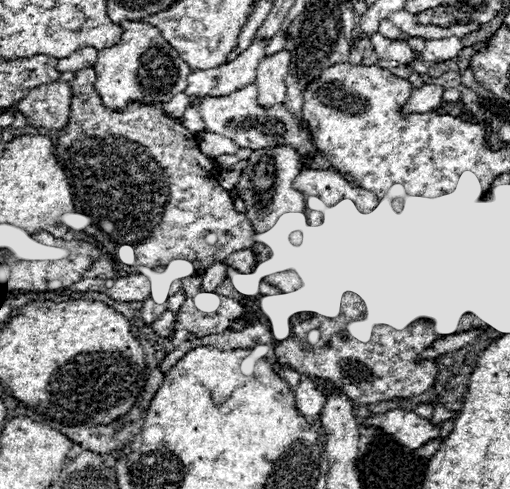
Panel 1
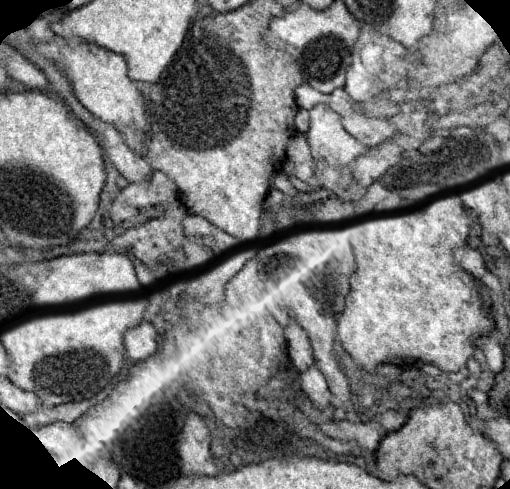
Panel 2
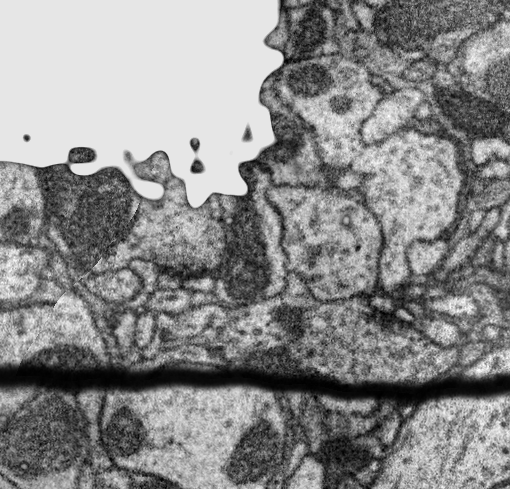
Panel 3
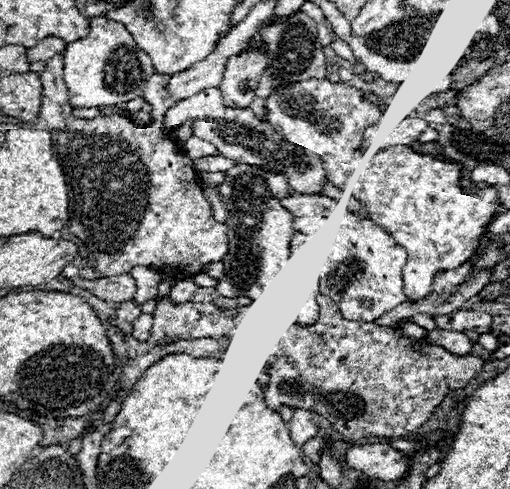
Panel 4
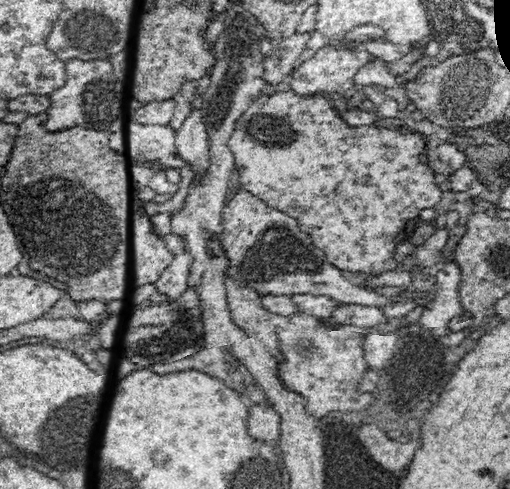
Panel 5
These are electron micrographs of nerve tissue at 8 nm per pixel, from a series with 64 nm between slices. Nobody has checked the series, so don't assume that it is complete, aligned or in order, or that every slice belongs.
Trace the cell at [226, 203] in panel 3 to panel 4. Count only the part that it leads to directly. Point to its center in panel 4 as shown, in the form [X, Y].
[257, 265]

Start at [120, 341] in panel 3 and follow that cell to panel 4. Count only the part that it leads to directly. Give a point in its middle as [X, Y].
[128, 313]

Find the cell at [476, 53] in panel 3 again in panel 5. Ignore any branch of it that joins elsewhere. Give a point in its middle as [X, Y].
[472, 91]

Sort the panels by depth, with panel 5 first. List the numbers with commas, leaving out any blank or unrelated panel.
5, 2, 1, 4, 3

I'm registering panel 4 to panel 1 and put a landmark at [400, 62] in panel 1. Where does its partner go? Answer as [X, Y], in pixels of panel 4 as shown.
[374, 84]

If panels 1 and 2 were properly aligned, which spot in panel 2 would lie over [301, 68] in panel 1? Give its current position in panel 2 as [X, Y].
[411, 172]

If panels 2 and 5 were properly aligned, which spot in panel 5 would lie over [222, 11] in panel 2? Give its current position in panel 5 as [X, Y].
[6, 163]

